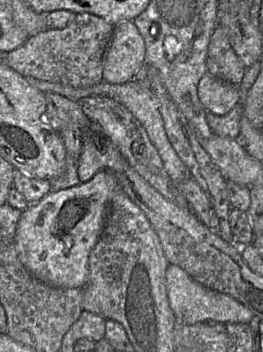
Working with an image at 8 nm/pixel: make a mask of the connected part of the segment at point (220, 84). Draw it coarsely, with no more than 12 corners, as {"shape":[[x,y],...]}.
{"shape":[[206,72],[197,86],[206,111],[228,113],[241,103],[238,86]]}

